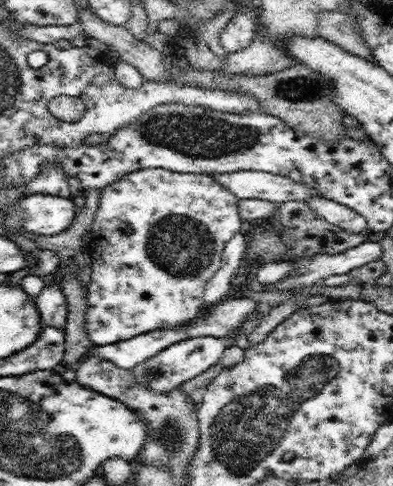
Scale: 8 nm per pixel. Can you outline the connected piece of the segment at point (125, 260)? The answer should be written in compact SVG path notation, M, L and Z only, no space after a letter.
M143 168L138 171L129 172L119 178L119 180L101 189L97 214L95 214L95 220L93 220L93 224L91 224L91 230L87 237L90 243L88 250L93 260L93 273L87 291L88 308L85 326L88 338L95 346L119 343L120 341L152 332L153 330L166 330L166 328L183 326L183 324L187 324L187 322L194 320L200 312L203 311L202 305L207 282L211 280L214 274L221 268L220 264L222 263L222 254L225 244L241 230L238 200L239 198L226 188L223 188L220 182L217 182L211 174L173 172L165 168Z

